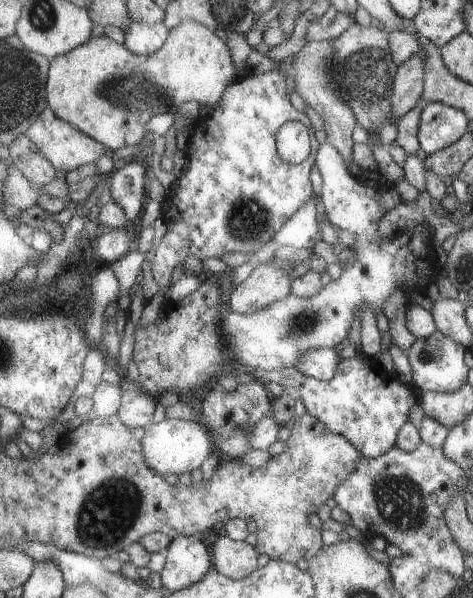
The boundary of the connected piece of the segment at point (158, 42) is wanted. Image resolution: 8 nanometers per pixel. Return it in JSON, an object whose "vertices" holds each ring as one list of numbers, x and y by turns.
{"vertices":[[135,23,120,37,133,55,151,57,161,51,168,40,170,29,163,23,147,25]]}

